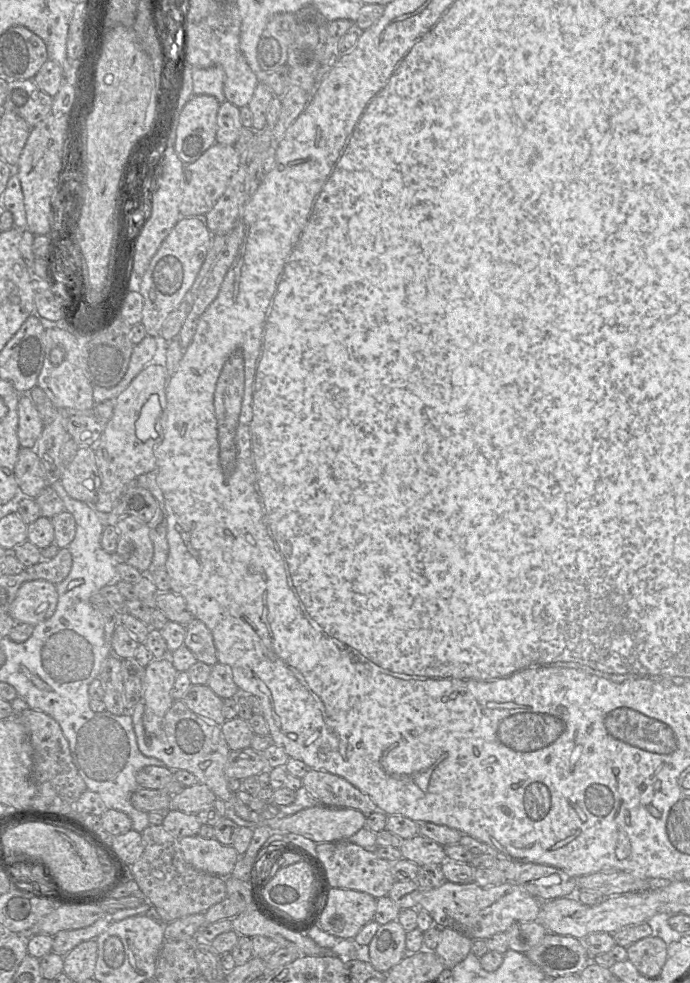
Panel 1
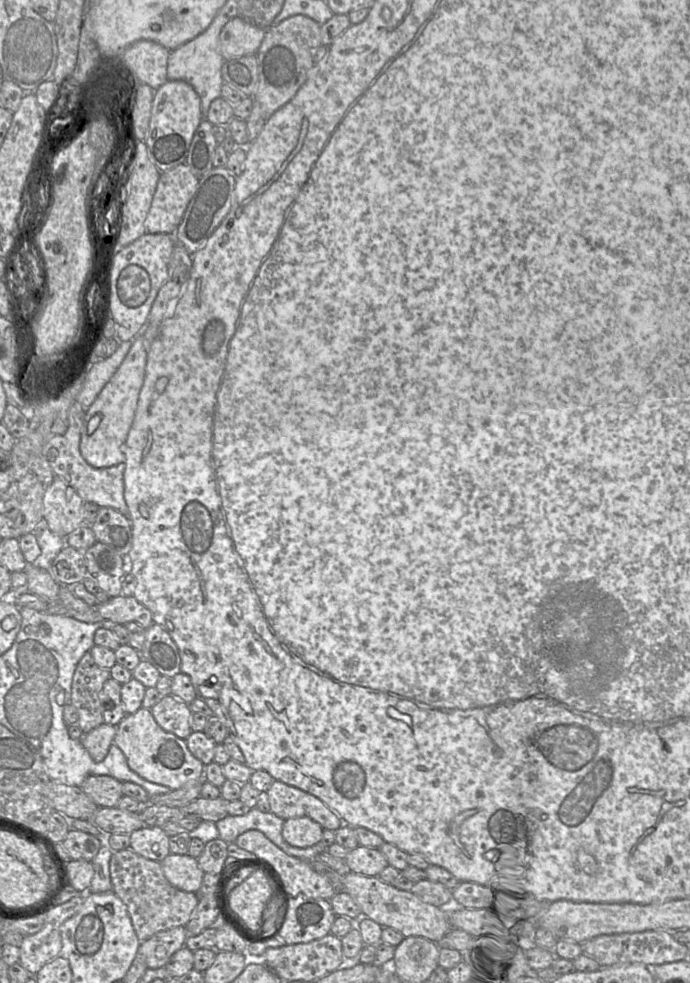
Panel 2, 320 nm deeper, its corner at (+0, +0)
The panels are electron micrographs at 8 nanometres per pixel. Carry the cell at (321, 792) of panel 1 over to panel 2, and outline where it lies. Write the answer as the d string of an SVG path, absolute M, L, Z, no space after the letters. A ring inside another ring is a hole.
M280 780L274 781L267 790L267 794L269 798L270 812L283 820L306 816L319 823L324 830L331 831L337 831L344 824L341 818L322 800L300 788L286 784Z

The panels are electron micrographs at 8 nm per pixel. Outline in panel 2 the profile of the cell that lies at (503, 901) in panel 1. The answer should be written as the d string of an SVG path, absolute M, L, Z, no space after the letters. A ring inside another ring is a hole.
M349 872L343 877L340 890L348 893L358 904L362 917L369 918L382 927L393 928L405 938L420 936L437 943L452 929L448 920L448 909L425 903L412 892L399 890L382 882L377 876Z

